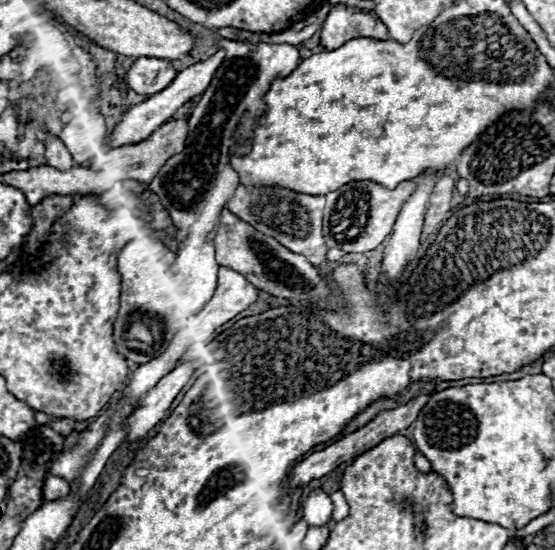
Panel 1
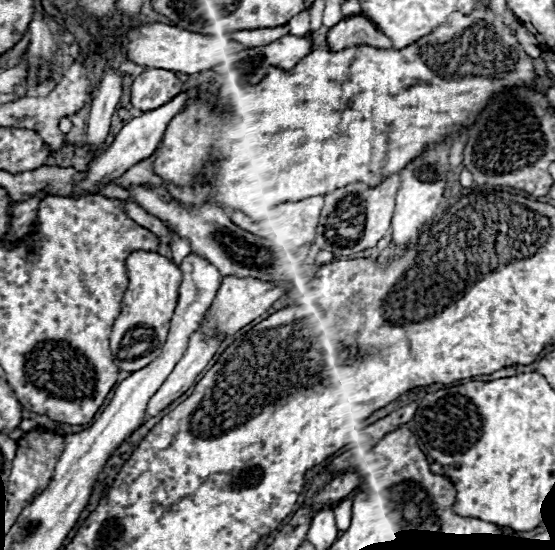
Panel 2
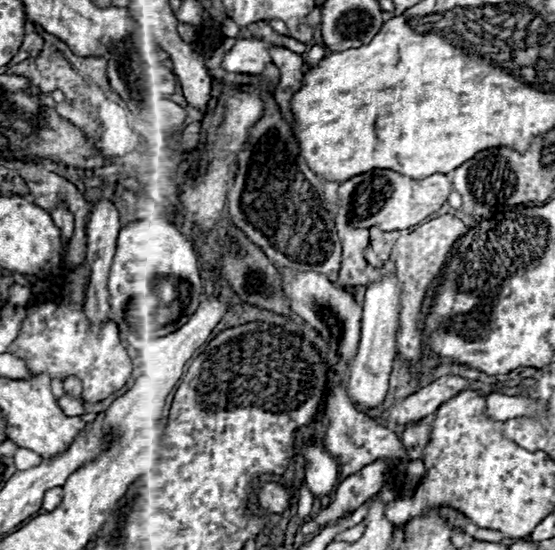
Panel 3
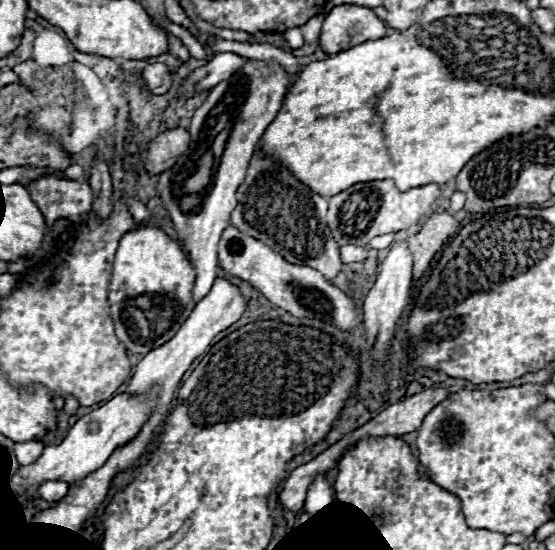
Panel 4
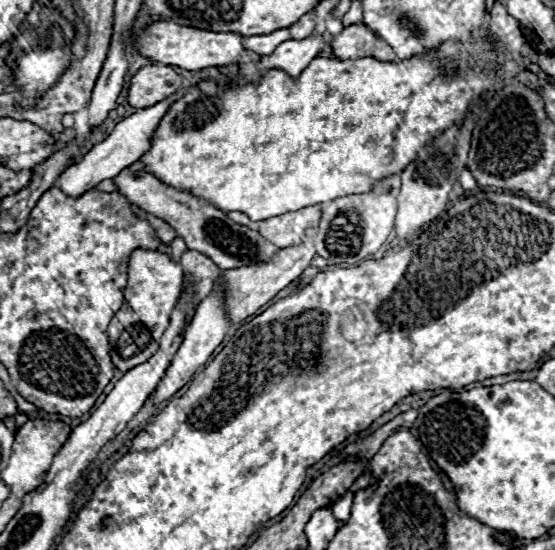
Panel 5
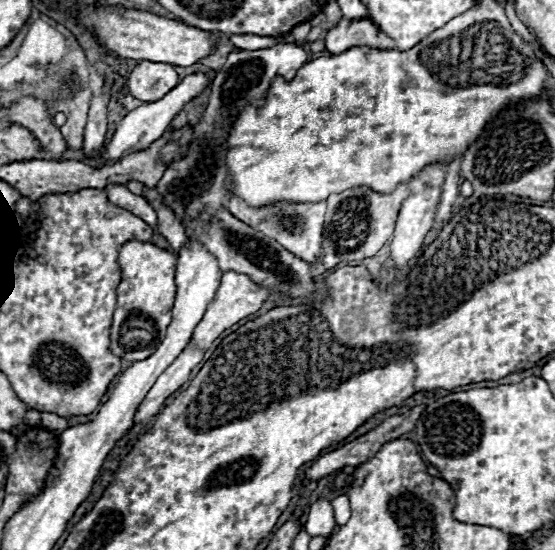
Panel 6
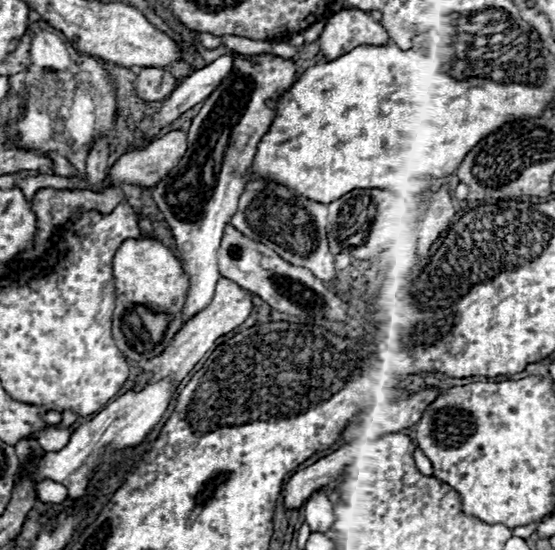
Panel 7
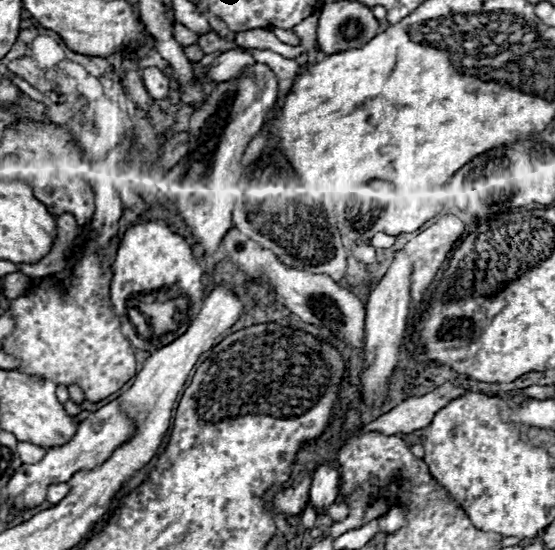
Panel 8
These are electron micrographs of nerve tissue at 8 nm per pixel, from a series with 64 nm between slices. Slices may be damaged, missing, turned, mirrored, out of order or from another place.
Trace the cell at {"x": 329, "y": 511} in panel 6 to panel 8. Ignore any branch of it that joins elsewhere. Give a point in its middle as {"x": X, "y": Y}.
{"x": 324, "y": 488}

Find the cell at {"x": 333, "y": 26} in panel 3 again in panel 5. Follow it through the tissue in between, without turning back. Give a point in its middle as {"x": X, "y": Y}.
{"x": 356, "y": 41}

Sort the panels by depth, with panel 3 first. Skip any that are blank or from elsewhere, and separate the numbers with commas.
3, 8, 4, 7, 1, 6, 2, 5

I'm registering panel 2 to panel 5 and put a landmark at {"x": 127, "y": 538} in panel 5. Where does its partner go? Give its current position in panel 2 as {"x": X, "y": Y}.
{"x": 129, "y": 544}

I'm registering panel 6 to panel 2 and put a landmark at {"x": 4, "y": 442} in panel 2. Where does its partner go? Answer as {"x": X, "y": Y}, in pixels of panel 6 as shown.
{"x": 2, "y": 436}

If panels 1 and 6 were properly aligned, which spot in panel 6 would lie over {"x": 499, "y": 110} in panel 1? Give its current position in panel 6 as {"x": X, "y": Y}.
{"x": 501, "y": 115}

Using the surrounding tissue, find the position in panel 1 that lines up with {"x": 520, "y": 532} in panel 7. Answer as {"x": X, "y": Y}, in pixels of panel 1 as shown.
{"x": 517, "y": 532}

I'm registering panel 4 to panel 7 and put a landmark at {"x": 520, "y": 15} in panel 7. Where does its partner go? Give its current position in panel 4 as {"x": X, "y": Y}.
{"x": 519, "y": 20}

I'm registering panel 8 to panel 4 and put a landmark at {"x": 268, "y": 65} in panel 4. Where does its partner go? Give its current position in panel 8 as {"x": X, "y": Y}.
{"x": 264, "y": 65}

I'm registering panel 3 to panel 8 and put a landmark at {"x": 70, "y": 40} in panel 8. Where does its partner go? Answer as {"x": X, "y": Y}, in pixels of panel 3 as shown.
{"x": 74, "y": 46}

